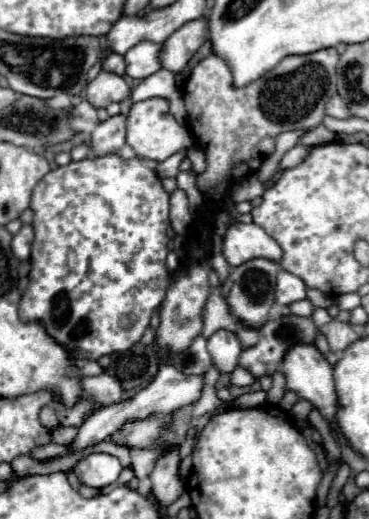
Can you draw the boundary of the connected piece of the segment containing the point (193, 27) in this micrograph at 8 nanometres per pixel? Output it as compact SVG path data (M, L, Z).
M192 20L184 24L180 30L176 30L164 44L158 54L162 68L178 74L186 68L188 60L194 56L194 52L206 42L208 38L208 20Z

